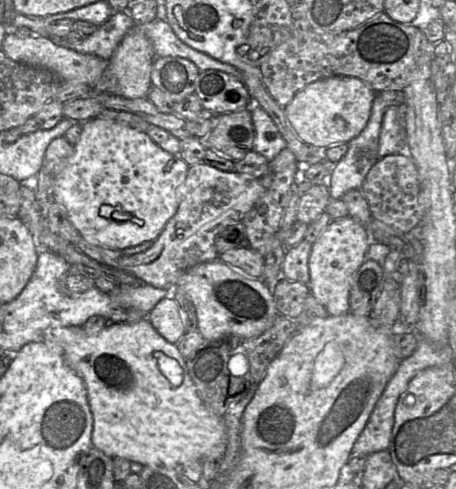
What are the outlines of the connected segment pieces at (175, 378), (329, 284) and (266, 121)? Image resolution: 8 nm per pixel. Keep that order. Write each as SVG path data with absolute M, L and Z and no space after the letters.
M147 317L137 322L109 322L101 331L88 335L82 326L50 327L43 331L42 340L48 345L58 345L66 364L84 381L90 408L93 415L92 445L111 458L124 458L130 462L138 462L143 466L160 466L165 468L183 467L196 460L219 460L227 446L227 432L223 417L214 414L204 404L189 375L186 358L179 352L176 344L168 342L152 326Z
M348 215L331 220L312 244L308 259L308 286L313 296L325 307L329 315L340 316L350 312L351 280L366 260L366 252L371 242L368 228Z
M258 104L250 107L255 129L253 150L271 162L281 150L286 148L286 141L270 115Z

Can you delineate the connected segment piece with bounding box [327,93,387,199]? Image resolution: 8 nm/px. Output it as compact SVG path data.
M376 93L366 127L348 142L348 151L341 160L331 165L327 179L331 199L342 199L352 189L361 190L366 175L379 160L378 145L386 109L382 97Z

